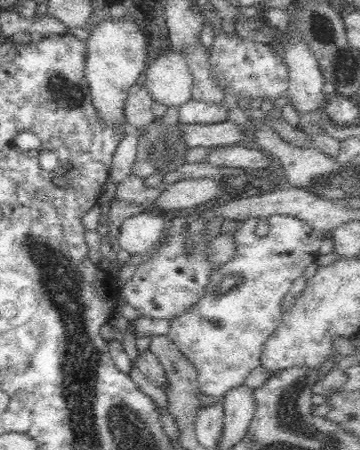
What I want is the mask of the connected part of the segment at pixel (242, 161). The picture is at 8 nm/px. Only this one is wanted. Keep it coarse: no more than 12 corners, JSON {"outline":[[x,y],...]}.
{"outline":[[235,144],[212,149],[204,162],[256,171],[272,154]]}

